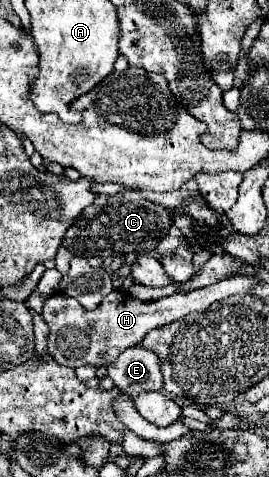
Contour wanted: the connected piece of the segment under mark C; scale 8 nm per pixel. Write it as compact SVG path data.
M124 191L118 195L98 195L96 201L78 215L78 219L68 227L62 247L72 251L78 257L100 257L114 259L118 255L128 255L130 251L150 253L158 243L168 235L168 229L174 225L172 215L166 207L152 203L140 193Z

